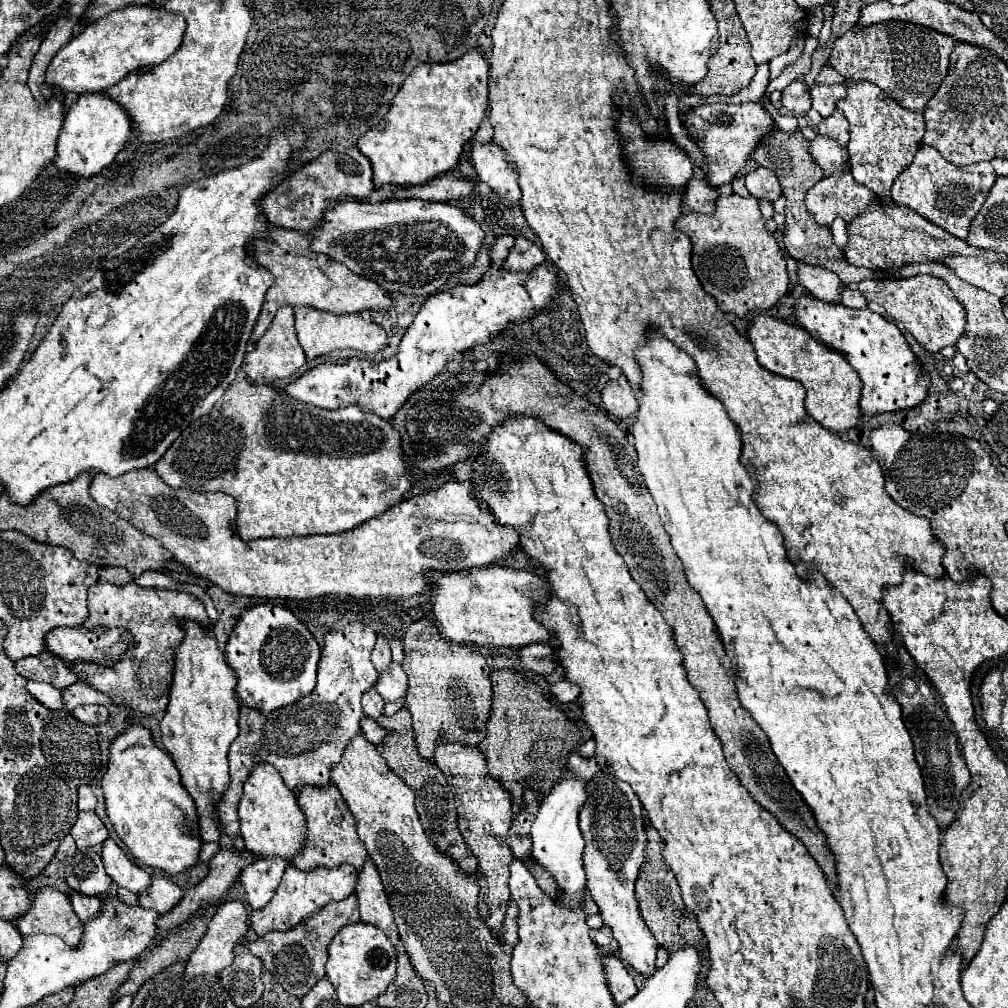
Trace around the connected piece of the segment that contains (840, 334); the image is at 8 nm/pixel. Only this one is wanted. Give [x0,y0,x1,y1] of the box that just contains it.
[794,294,930,414]

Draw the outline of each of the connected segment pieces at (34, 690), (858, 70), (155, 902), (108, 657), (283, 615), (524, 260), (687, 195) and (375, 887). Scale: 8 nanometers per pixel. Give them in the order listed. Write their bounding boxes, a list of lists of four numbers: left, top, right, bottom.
[[26,682,64,710],[830,22,956,112],[138,874,182,914],[46,628,132,664],[224,604,322,714],[504,238,546,270],[682,178,718,214],[356,860,400,946]]

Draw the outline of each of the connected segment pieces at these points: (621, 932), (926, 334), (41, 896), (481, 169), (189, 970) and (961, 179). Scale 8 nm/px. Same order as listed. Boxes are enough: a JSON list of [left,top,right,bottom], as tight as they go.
[[580,774,658,976],[858,274,964,352],[16,888,84,948],[470,142,520,204],[184,900,248,980],[891,146,996,238]]

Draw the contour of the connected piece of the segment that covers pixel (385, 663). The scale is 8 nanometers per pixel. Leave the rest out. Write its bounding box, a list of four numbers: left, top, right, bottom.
[372,636,392,672]

